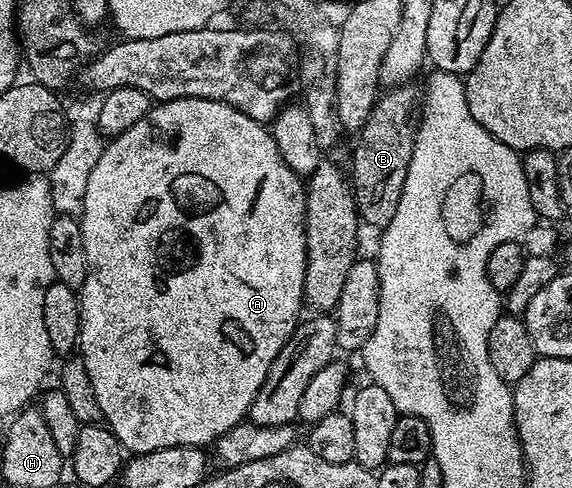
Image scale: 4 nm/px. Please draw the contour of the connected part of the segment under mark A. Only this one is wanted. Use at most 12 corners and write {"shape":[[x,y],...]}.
{"shape":[[153,105],[87,181],[78,354],[129,455],[239,422],[305,309],[265,123]]}

